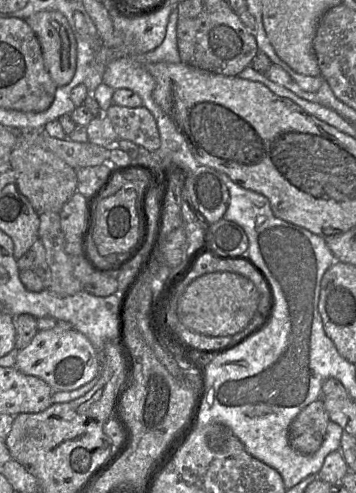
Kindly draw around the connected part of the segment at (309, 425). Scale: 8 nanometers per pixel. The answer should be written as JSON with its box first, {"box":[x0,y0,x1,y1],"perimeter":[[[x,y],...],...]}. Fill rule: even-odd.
{"box":[288,399,330,454],"perimeter":[[[321,399],[307,405],[292,421],[288,431],[290,446],[302,454],[313,454],[321,446],[330,418]]]}

